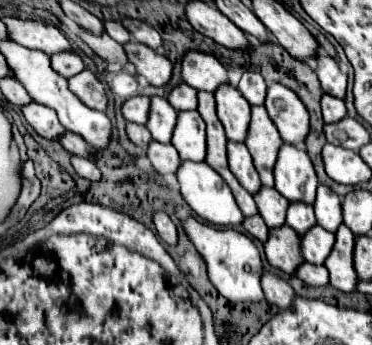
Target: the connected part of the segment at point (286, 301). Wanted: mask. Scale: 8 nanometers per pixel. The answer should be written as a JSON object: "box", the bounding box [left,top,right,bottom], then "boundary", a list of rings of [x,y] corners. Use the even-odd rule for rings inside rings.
{"box":[261,270,295,310],"boundary":[[[263,270],[263,276],[261,276],[261,288],[265,292],[265,298],[271,302],[271,304],[277,304],[281,310],[287,310],[291,308],[291,300],[295,296],[293,288],[281,280],[279,276]]]}

